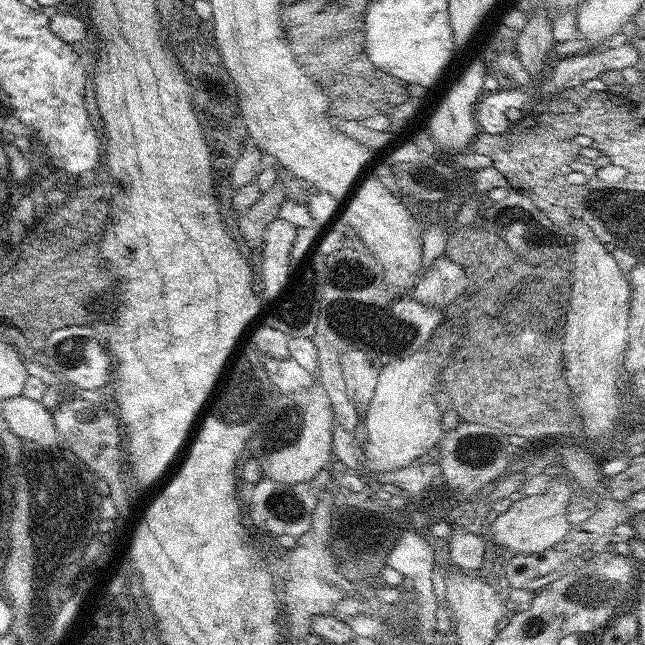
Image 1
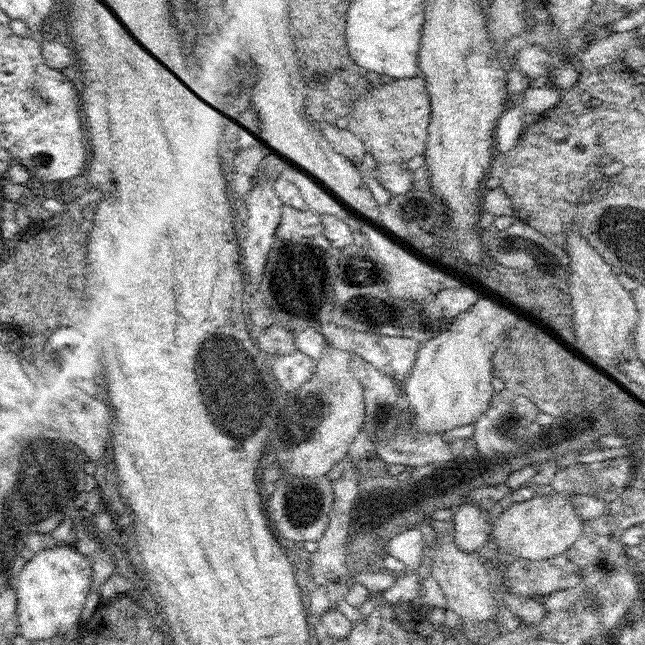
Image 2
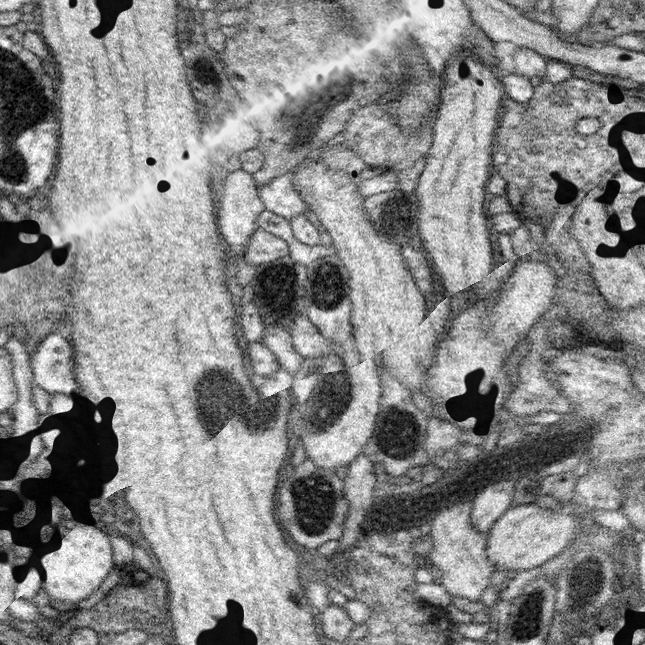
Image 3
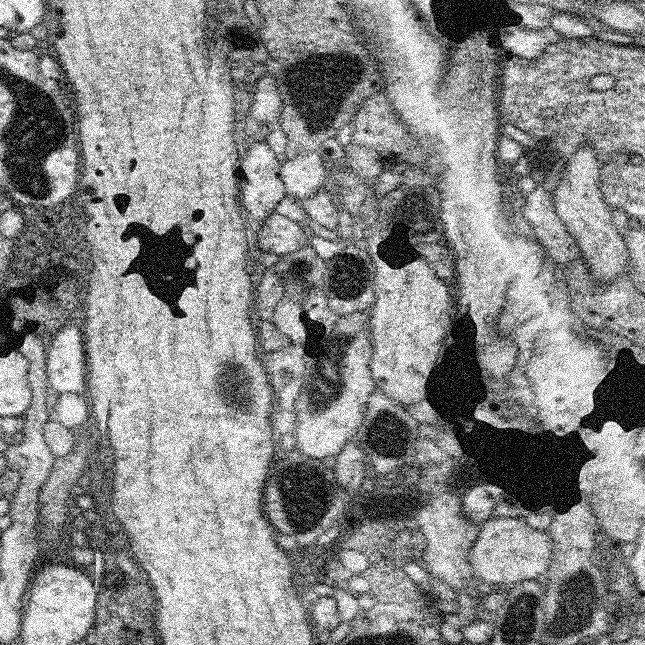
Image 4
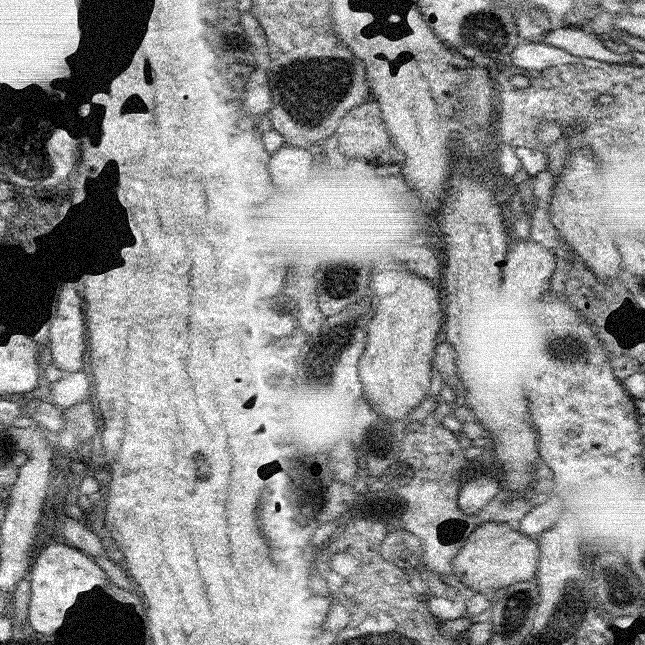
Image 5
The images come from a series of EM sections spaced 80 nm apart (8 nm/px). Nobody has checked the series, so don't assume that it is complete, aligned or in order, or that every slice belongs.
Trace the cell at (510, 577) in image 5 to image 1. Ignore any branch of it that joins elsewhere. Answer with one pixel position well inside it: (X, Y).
(533, 524)

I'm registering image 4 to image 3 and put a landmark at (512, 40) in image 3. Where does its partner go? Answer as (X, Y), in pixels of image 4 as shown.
(513, 0)

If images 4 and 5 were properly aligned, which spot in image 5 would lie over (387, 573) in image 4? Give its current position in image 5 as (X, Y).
(378, 575)

